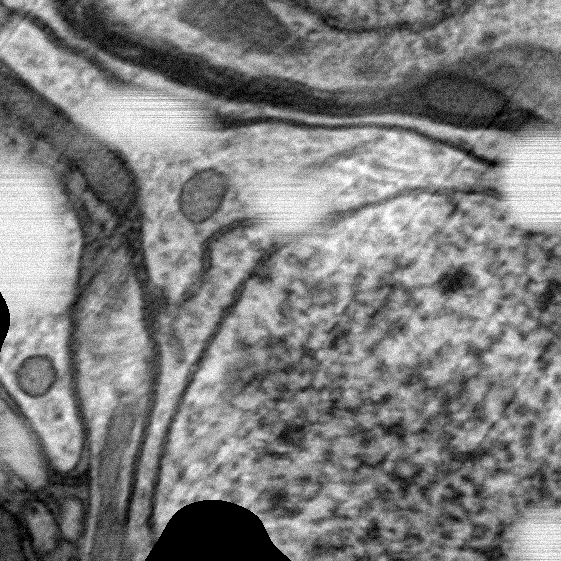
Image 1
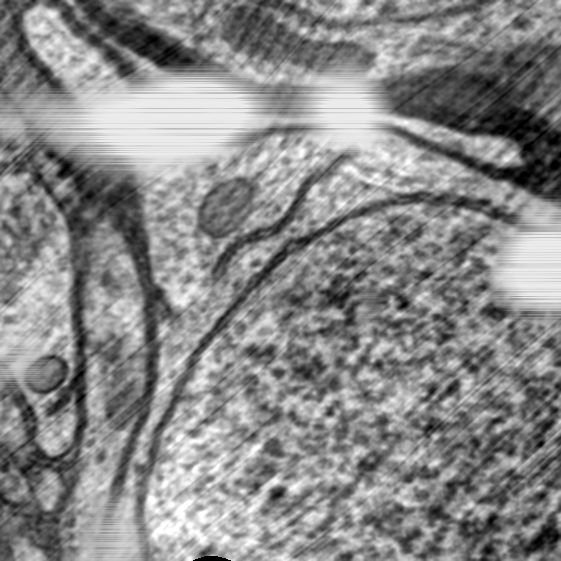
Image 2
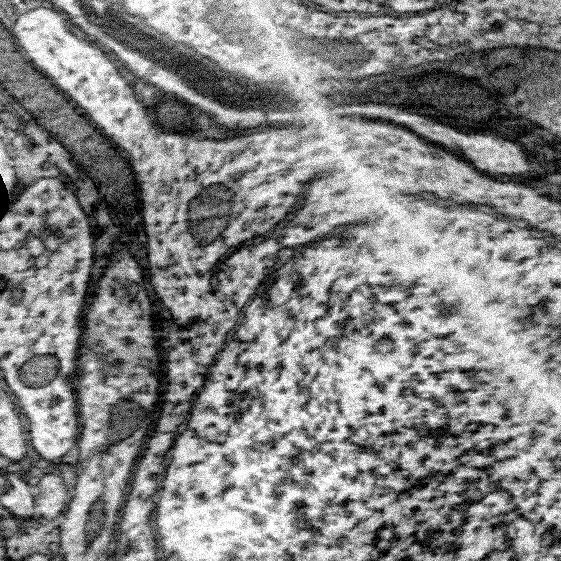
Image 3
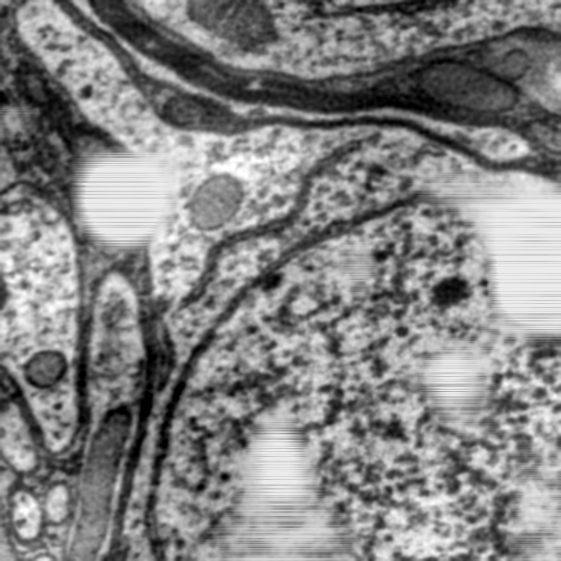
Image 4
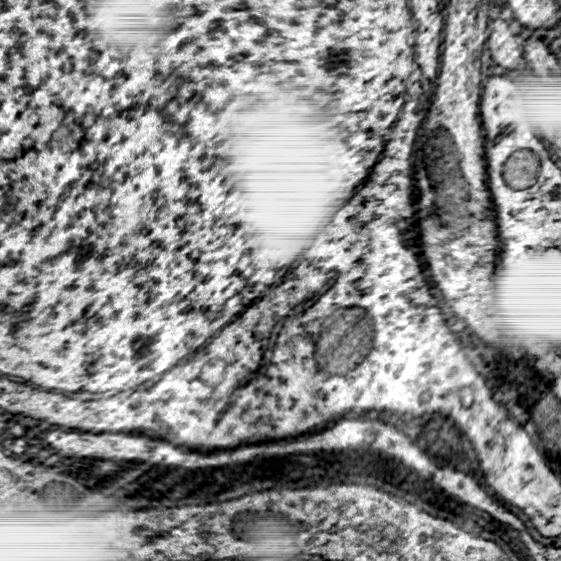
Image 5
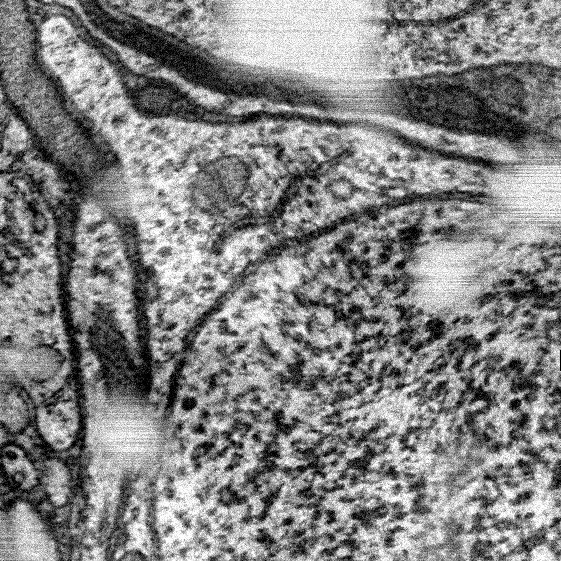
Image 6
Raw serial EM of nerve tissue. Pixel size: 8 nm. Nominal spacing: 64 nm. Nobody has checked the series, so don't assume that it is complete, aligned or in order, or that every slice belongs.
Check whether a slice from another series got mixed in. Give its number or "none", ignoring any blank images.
none

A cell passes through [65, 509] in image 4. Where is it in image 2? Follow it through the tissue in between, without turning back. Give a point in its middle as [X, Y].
[49, 486]

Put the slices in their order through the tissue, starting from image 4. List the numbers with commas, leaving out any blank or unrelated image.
4, 1, 3, 2, 6, 5

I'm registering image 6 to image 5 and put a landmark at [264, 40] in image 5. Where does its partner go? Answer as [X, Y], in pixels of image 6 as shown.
[282, 509]

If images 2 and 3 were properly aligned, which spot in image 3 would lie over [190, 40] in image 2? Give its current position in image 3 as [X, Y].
[177, 33]

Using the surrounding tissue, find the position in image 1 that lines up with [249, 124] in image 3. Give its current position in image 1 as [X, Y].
[243, 117]

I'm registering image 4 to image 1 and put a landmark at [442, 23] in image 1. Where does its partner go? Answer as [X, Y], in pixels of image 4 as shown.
[442, 9]

